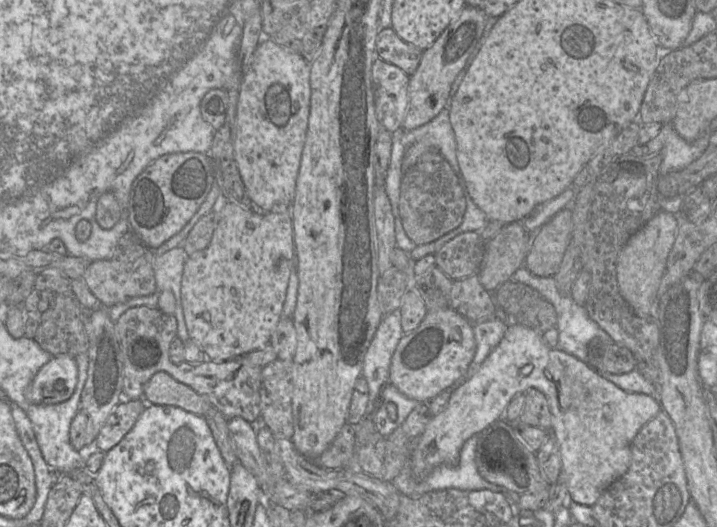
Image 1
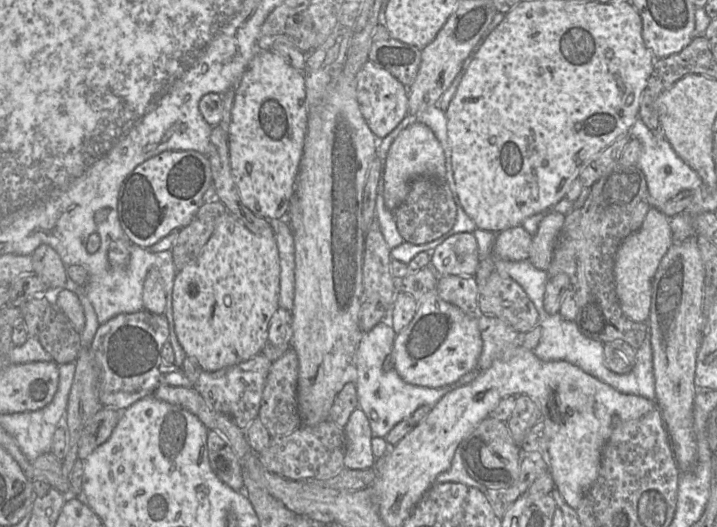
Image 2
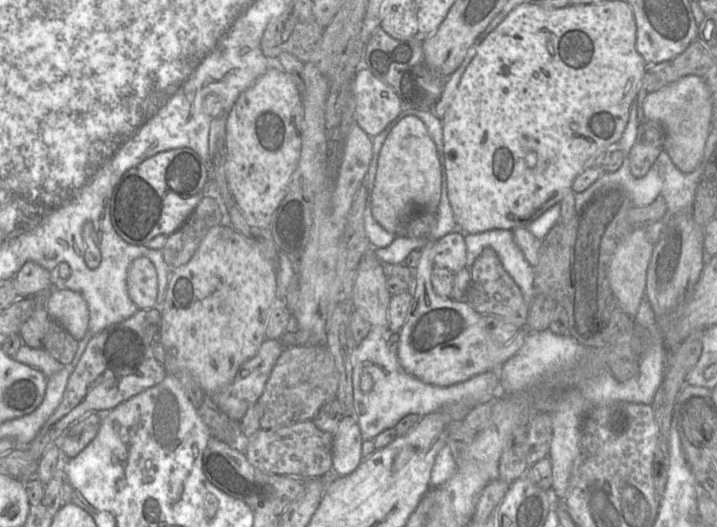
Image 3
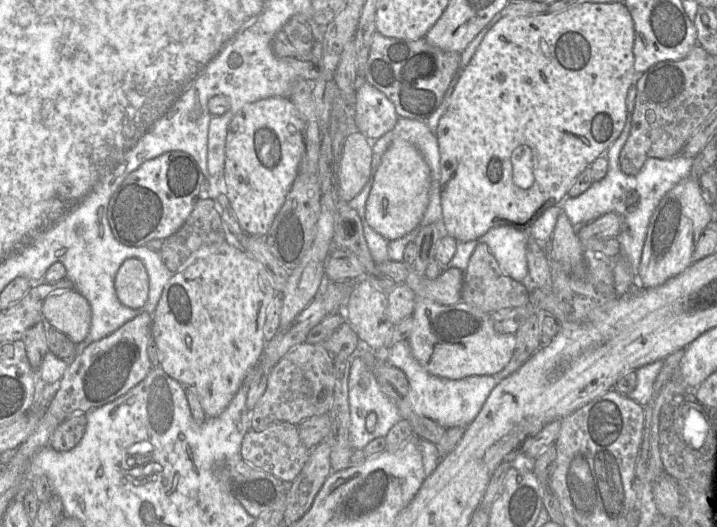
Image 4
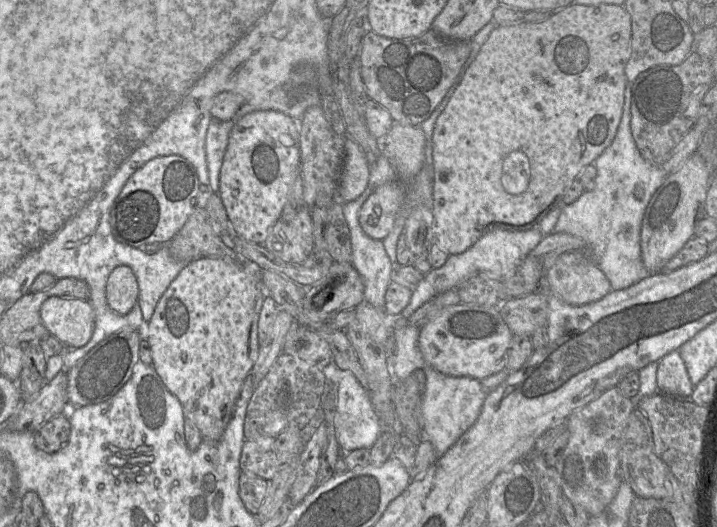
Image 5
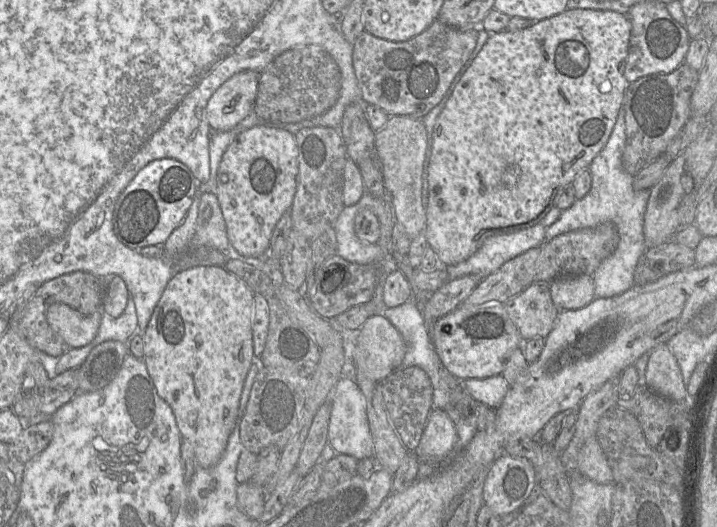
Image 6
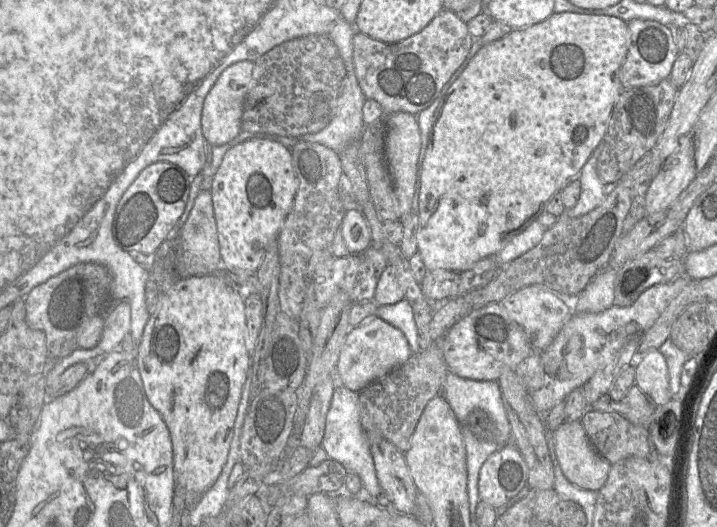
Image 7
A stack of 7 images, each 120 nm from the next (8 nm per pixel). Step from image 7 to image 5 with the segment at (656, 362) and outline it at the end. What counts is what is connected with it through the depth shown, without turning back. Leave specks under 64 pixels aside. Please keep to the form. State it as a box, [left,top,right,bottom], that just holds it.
[658,350,694,398]

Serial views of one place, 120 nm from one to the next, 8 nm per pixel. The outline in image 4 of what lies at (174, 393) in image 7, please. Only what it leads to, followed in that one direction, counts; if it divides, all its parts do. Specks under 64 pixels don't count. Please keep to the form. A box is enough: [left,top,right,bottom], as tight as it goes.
[152,241,278,418]

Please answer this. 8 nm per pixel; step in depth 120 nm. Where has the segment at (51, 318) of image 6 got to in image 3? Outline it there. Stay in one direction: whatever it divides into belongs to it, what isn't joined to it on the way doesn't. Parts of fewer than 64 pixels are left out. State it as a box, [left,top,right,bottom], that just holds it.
[45,289,89,341]

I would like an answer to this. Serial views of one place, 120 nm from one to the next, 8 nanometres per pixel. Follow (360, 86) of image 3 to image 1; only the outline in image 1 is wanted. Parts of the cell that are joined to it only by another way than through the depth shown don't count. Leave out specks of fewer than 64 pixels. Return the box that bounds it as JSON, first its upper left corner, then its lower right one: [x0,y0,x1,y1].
[372,58,410,133]

